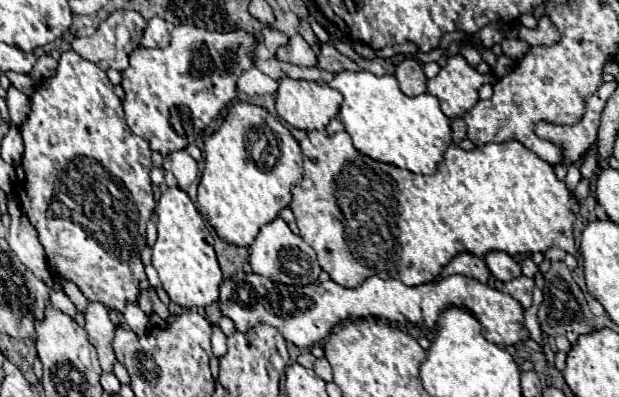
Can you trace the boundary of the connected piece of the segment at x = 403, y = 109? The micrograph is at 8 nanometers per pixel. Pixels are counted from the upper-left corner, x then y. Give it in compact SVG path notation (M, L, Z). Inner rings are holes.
M255 58L255 66L275 80L289 76L293 80L307 80L331 86L341 92L343 102L337 118L341 120L345 132L353 138L353 146L361 154L367 154L377 162L387 162L415 174L433 174L443 158L443 152L447 150L447 146L453 144L449 118L441 112L439 100L431 94L421 94L413 98L405 96L399 90L395 76L375 76L367 70L343 70L335 74L331 82L323 82L319 66L303 68L289 62L279 62L275 58L269 58L265 62Z

